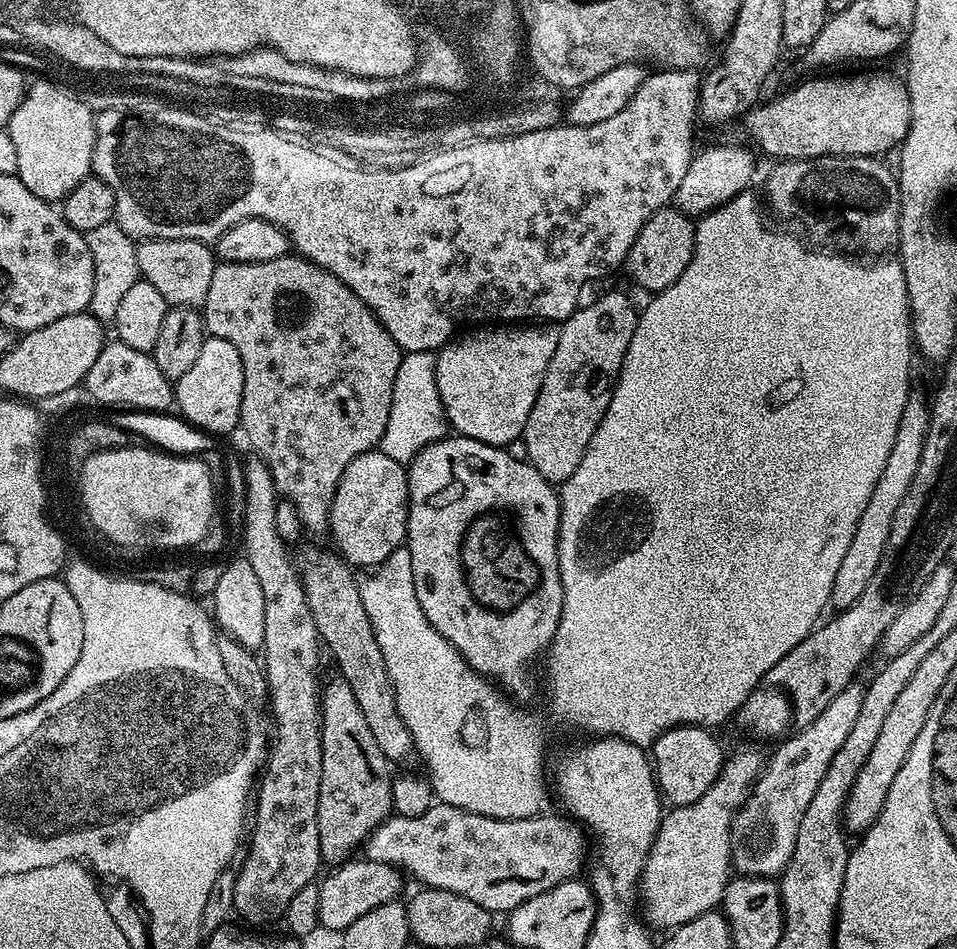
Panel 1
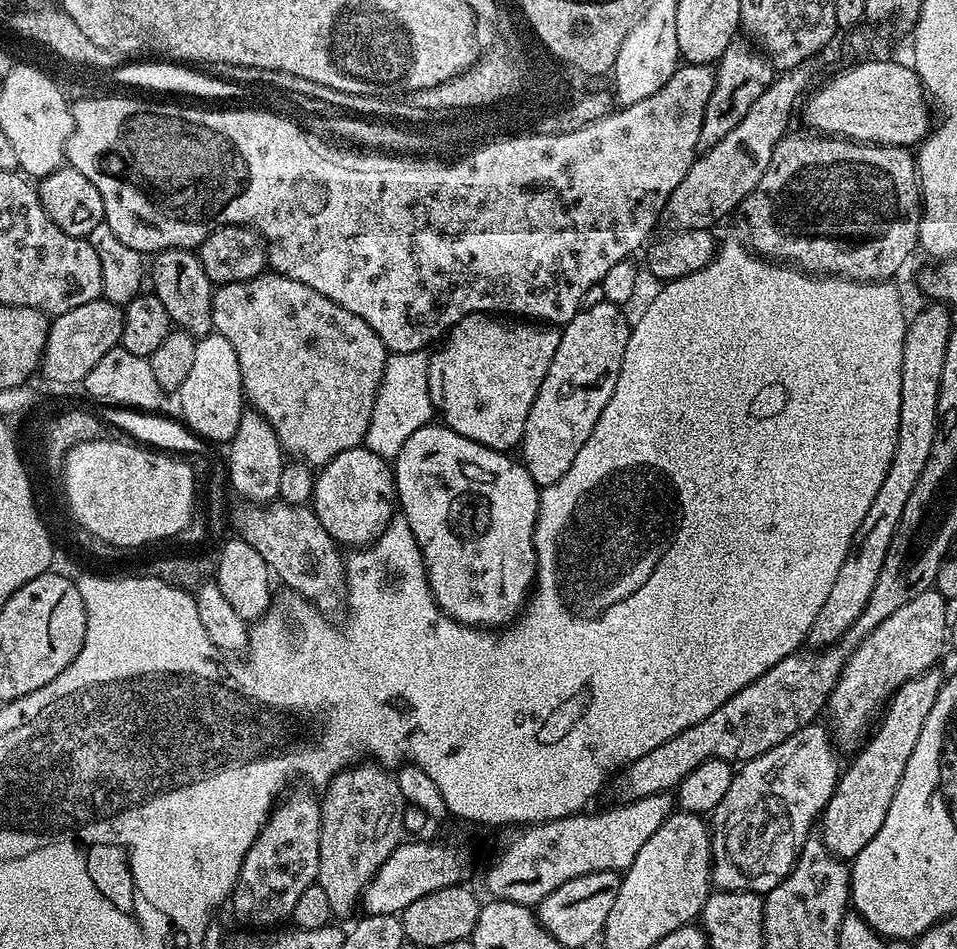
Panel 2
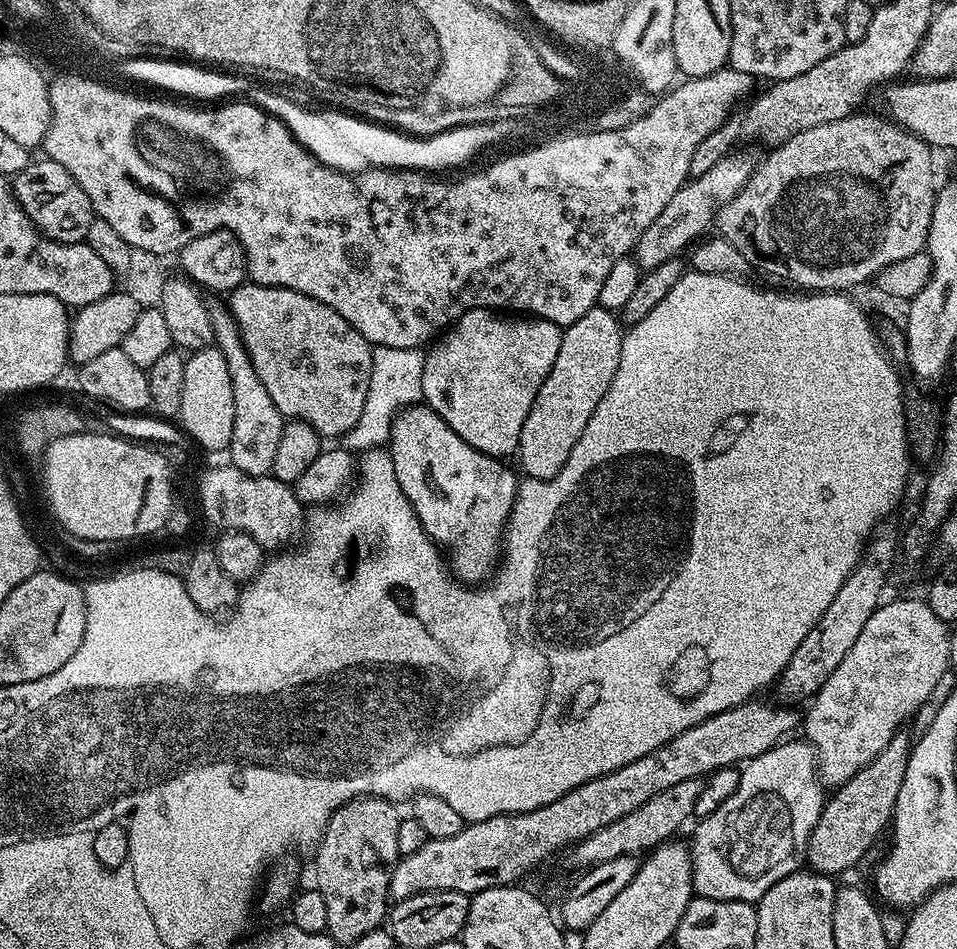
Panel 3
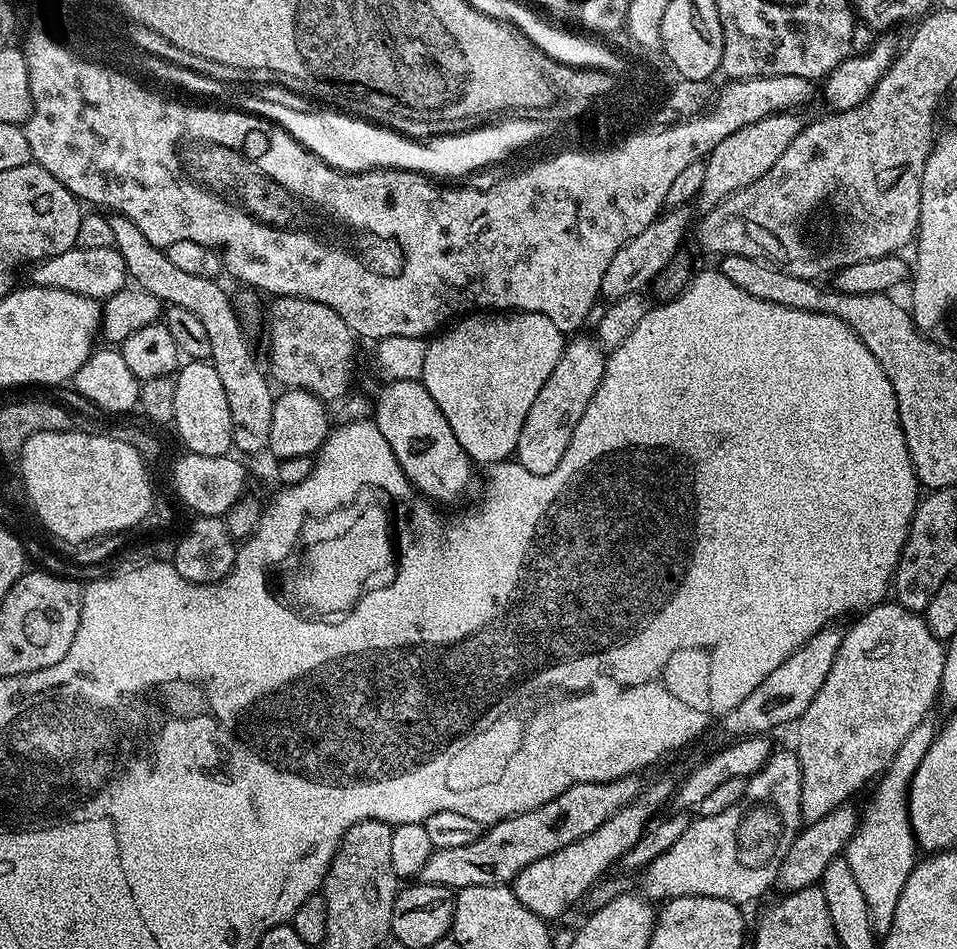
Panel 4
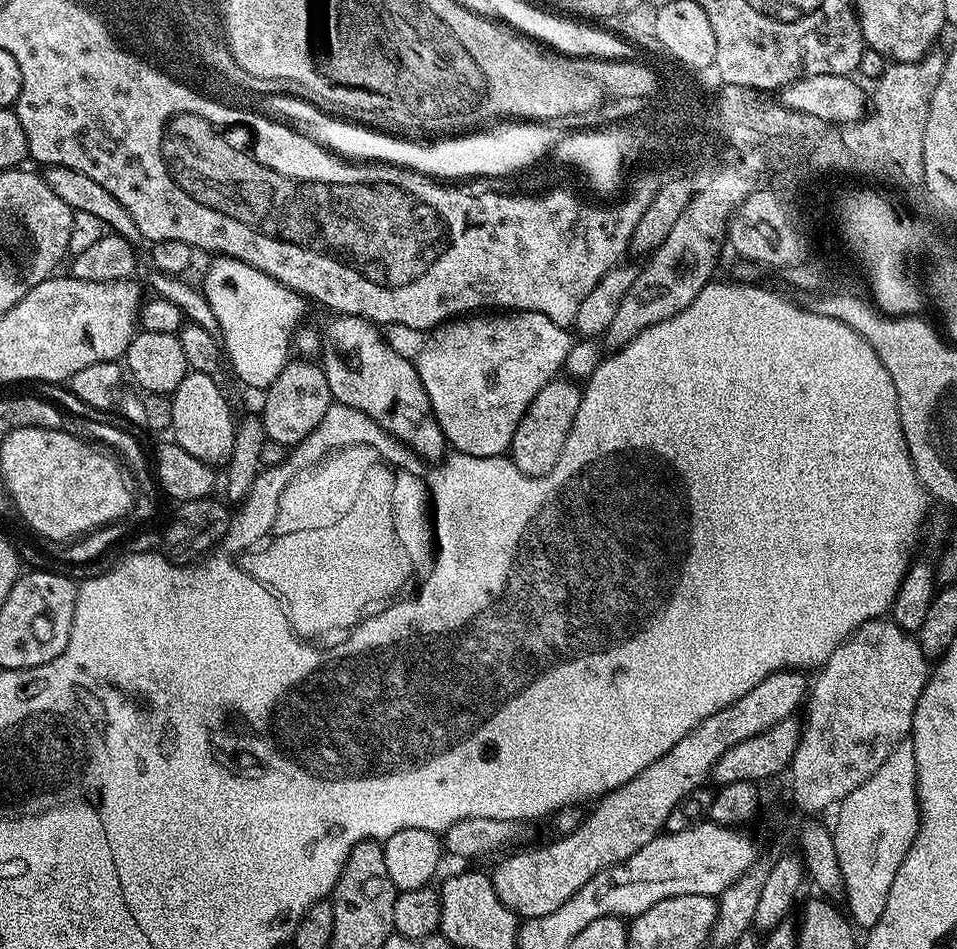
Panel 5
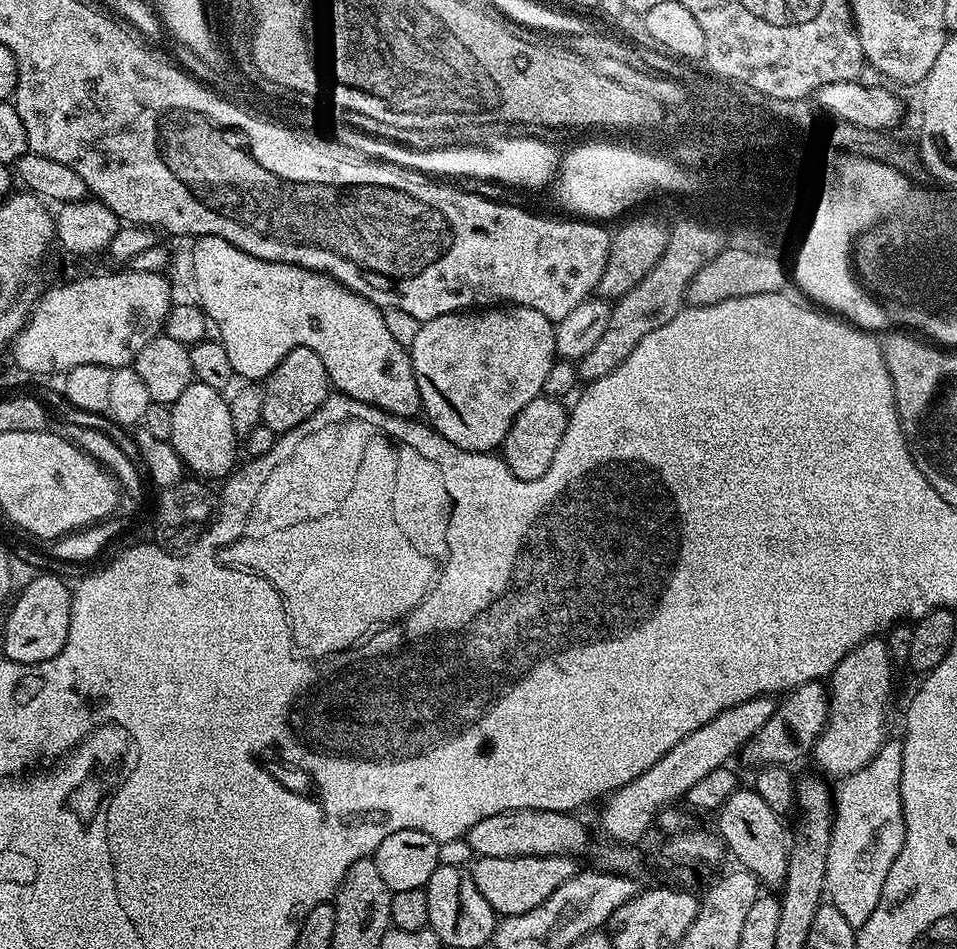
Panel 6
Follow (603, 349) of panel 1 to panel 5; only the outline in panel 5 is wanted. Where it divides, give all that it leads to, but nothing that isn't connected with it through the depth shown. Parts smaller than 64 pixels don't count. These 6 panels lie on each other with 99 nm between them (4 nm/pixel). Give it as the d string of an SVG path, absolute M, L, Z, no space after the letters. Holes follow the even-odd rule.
M557 378L538 390L534 402L530 402L526 414L518 422L518 430L514 430L510 459L519 472L527 476L545 476L556 465L562 446L568 444L581 395L581 385L568 378Z

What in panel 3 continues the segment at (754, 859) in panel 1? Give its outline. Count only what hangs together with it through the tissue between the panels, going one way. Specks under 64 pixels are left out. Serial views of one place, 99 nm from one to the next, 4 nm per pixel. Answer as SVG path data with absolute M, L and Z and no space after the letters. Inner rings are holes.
M785 739L766 754L747 761L740 768L738 790L714 814L703 817L690 839L692 854L692 891L711 900L746 900L755 902L782 878L797 871L796 852L803 853L808 839L824 809L826 789L820 782L816 752L807 739Z

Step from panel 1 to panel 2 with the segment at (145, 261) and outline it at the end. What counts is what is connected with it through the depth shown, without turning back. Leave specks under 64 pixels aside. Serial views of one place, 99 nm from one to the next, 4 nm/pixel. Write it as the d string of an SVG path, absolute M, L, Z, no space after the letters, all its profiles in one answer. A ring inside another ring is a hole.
M167 248L165 252L155 253L153 262L150 264L150 288L158 298L158 302L162 302L162 306L166 306L166 314L172 320L173 325L181 332L189 332L191 336L197 338L208 335L213 331L212 327L212 293L214 285L212 279L208 277L206 272L202 270L202 262L199 255L195 251L186 248Z

